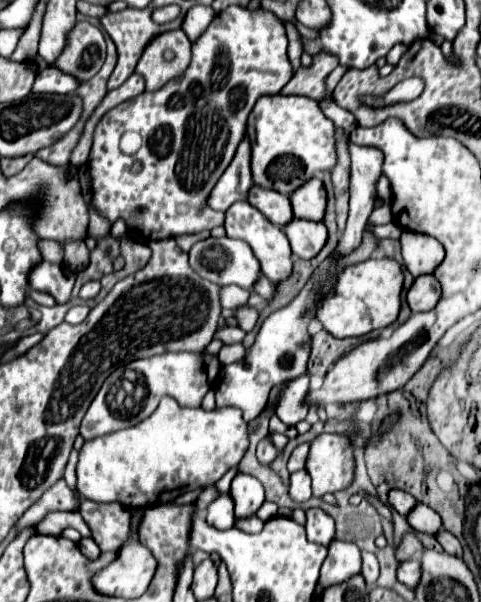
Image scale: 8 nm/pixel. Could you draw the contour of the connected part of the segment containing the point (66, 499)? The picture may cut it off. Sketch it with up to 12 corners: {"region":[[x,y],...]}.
{"region":[[61,478],[17,522],[37,526],[47,512],[75,511],[81,500]]}

